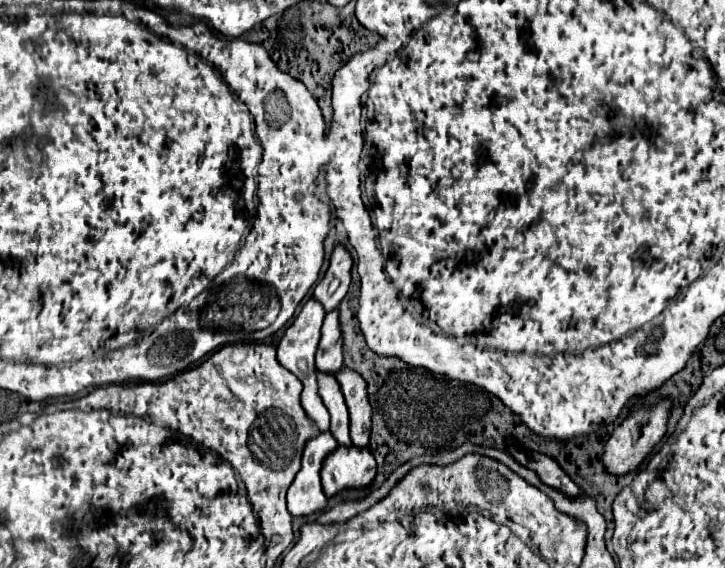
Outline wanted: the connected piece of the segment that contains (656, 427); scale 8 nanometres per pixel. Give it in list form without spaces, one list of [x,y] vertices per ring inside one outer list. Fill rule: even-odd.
[[[664,400],[660,404],[654,404],[652,408],[632,408],[632,414],[628,416],[626,422],[622,422],[608,442],[604,444],[604,454],[602,454],[602,464],[608,474],[612,476],[626,476],[628,472],[636,470],[648,454],[654,450],[654,446],[662,440],[666,434],[666,422],[670,416],[670,402]]]

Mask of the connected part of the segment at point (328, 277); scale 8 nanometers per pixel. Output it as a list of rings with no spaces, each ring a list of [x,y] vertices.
[[[336,246],[324,278],[314,288],[314,300],[322,304],[324,312],[332,312],[344,300],[350,286],[352,258],[344,246]]]

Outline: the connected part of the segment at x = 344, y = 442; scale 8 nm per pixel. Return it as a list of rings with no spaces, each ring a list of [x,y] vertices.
[[[318,372],[318,394],[324,402],[324,406],[328,408],[330,416],[332,416],[332,424],[330,424],[330,434],[336,438],[336,442],[340,446],[350,446],[350,436],[348,436],[348,408],[344,402],[344,396],[340,392],[340,384],[336,382],[336,378],[328,378],[328,374],[320,374]]]

